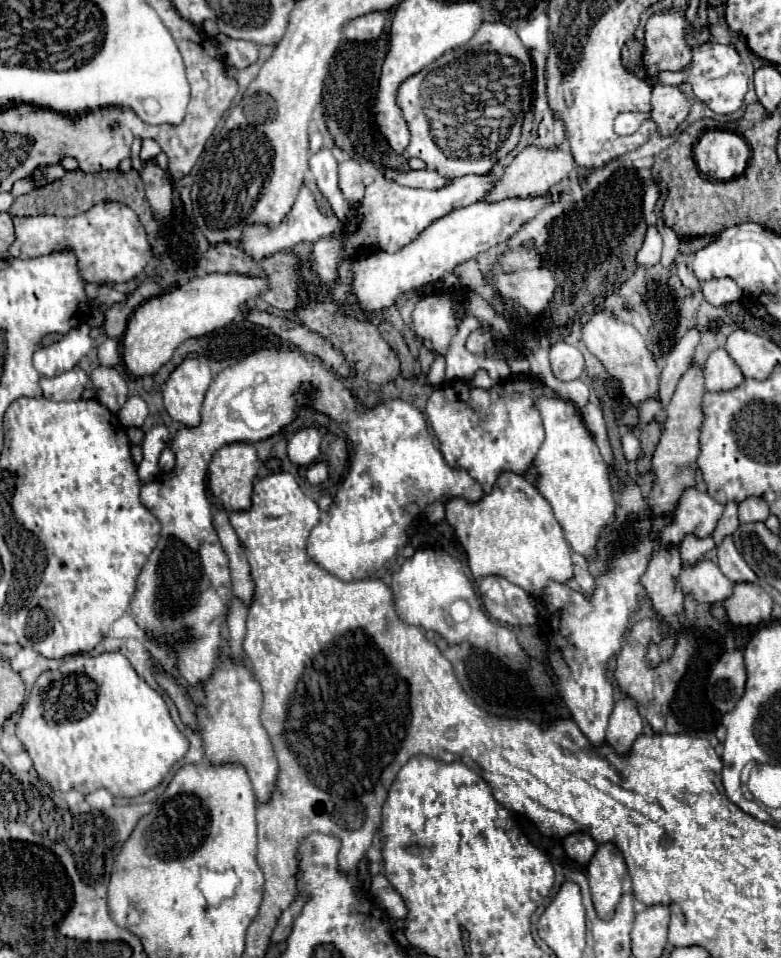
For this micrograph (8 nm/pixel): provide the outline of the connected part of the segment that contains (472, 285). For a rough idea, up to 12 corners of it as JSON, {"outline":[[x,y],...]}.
{"outline":[[464,261],[452,273],[462,287],[502,311],[502,297],[484,281],[478,261]]}

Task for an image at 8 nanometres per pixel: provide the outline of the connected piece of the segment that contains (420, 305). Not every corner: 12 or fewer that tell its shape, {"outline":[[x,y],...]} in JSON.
{"outline":[[440,293],[422,297],[412,329],[445,355],[460,327],[456,303]]}

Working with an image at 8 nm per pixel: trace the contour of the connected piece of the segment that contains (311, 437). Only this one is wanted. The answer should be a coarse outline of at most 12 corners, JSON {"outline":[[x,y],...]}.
{"outline":[[306,427],[288,441],[288,457],[310,465],[320,455],[320,431]]}

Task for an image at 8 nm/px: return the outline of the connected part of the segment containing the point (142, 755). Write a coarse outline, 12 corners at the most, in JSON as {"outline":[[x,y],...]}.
{"outline":[[118,651],[42,673],[16,733],[40,779],[138,797],[188,751]]}

